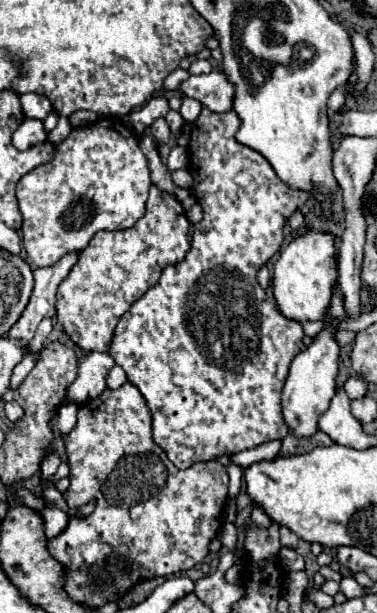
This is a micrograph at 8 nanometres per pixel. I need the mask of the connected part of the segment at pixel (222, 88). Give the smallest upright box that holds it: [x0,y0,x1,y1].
[180,71,234,113]

